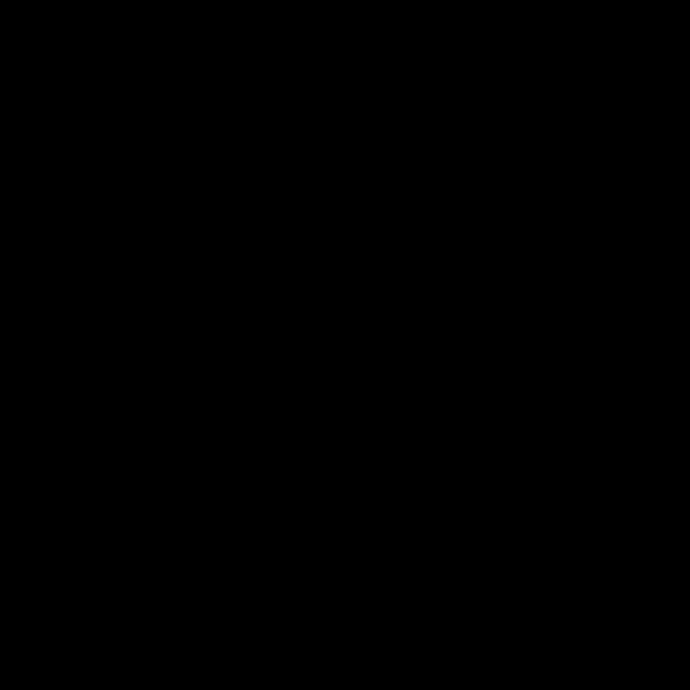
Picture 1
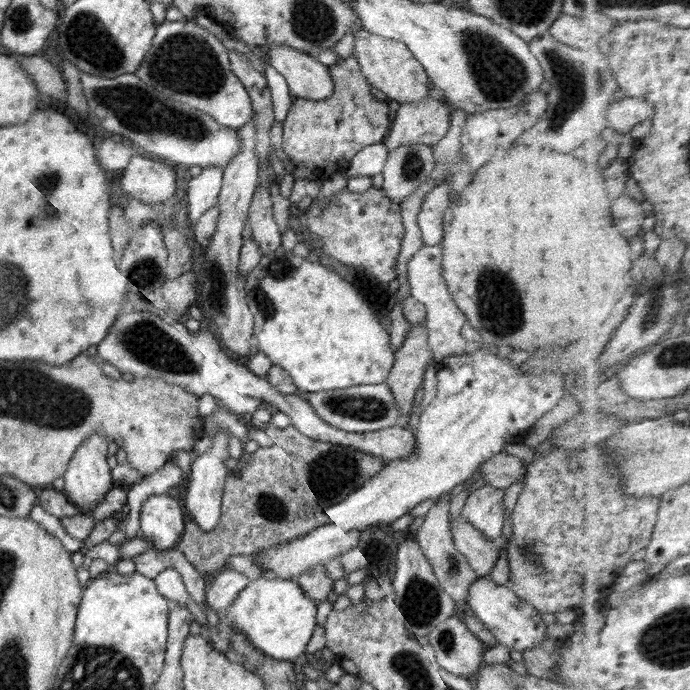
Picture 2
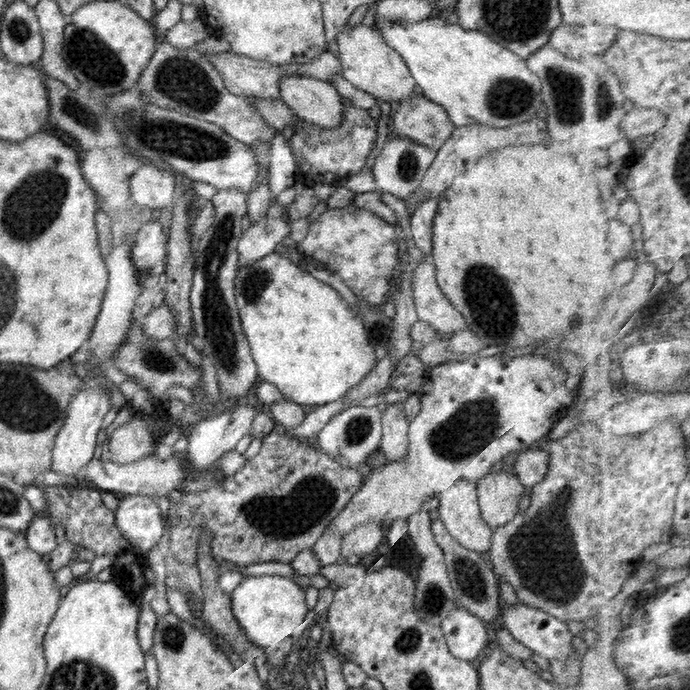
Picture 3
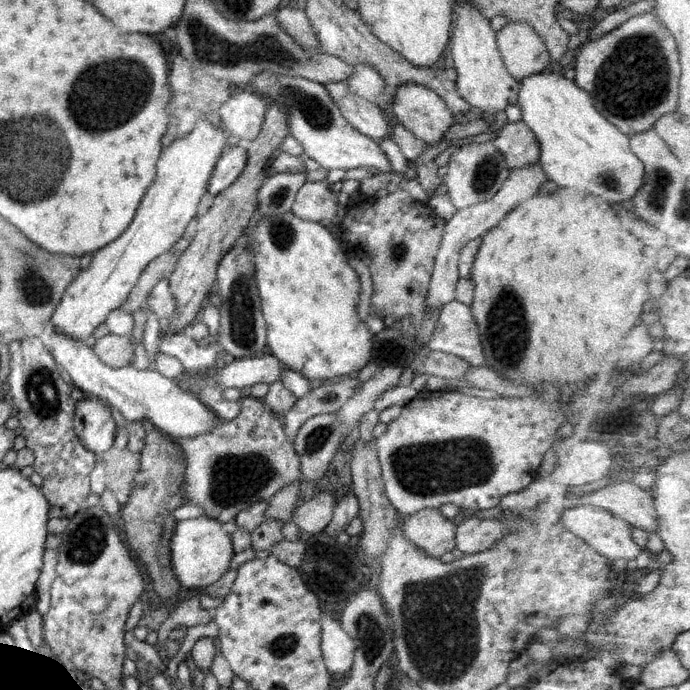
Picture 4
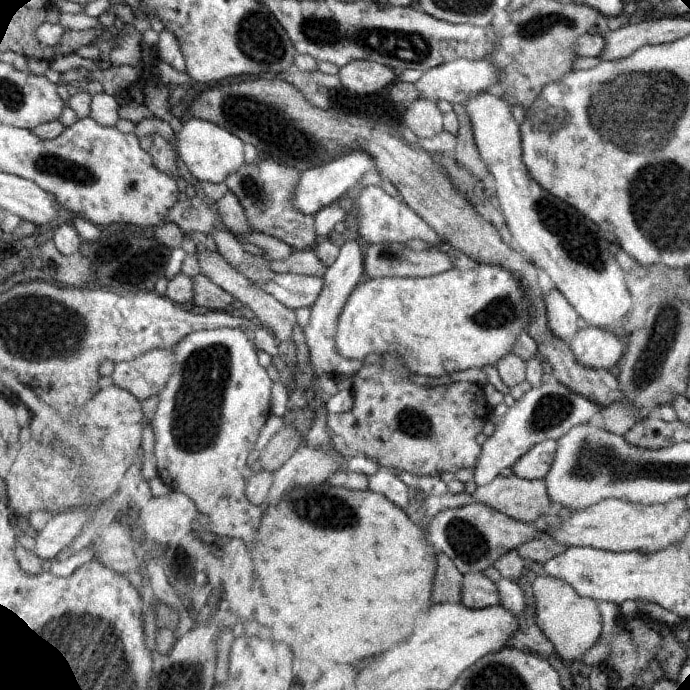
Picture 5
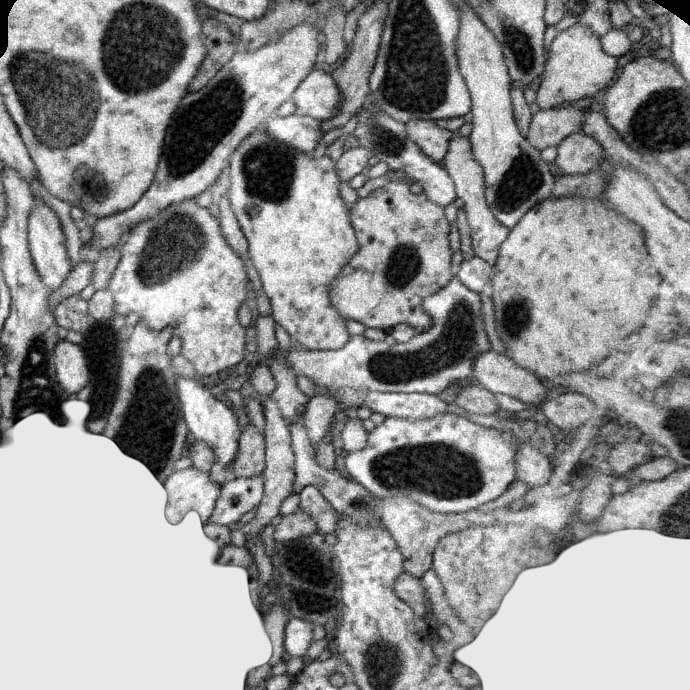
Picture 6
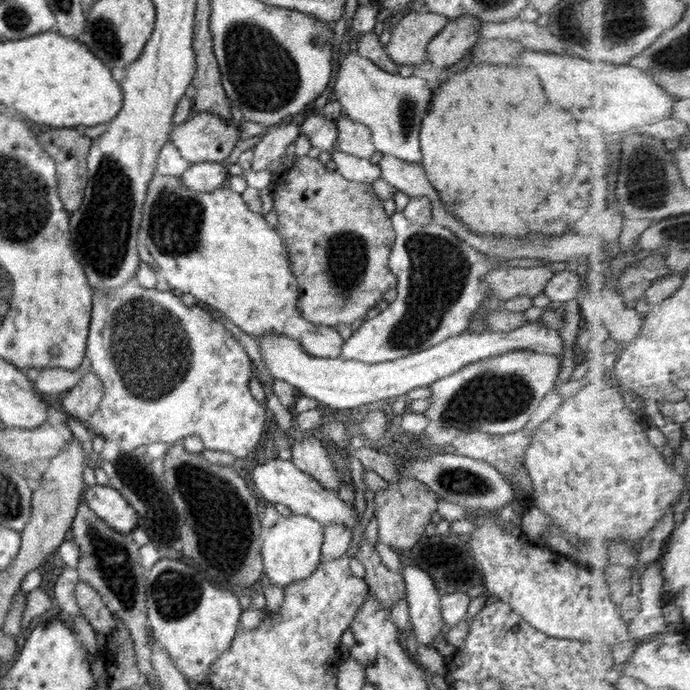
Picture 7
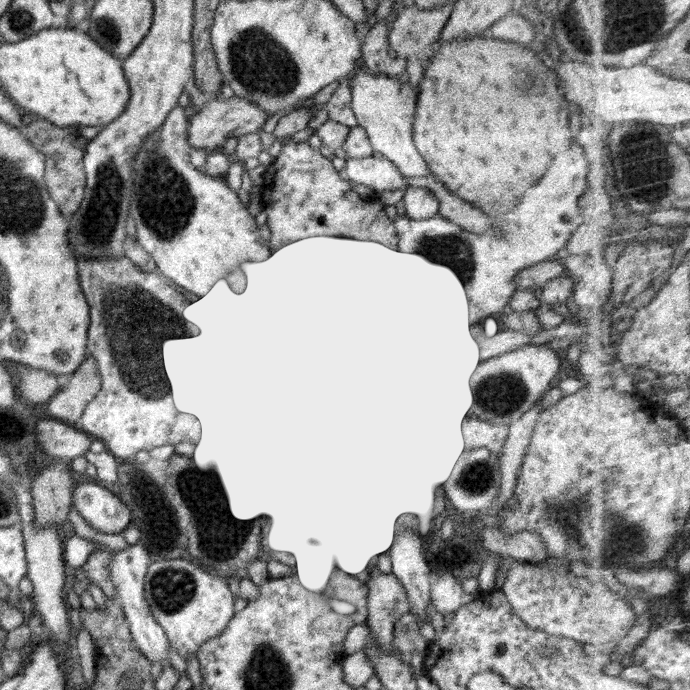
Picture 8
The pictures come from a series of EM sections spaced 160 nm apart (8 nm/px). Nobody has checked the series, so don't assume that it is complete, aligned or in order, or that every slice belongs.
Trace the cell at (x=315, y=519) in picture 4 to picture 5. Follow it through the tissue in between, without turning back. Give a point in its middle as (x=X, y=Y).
(x=280, y=320)

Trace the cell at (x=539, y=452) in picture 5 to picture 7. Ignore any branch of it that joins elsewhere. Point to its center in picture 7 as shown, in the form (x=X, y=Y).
(x=323, y=133)

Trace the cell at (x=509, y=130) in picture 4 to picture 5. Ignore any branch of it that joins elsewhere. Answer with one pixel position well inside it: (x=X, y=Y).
(x=478, y=590)

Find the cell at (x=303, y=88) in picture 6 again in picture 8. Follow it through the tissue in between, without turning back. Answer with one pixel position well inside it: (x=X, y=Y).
(x=208, y=129)

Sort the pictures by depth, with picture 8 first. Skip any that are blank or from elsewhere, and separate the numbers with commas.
8, 7, 6, 5, 4, 3, 2

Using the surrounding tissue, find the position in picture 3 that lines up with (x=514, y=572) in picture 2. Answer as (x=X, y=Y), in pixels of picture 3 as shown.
(x=529, y=571)

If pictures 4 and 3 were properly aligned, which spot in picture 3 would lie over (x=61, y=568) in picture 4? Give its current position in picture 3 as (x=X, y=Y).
(x=153, y=664)

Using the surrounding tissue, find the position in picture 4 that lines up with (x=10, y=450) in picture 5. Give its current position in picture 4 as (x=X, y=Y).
(x=561, y=622)

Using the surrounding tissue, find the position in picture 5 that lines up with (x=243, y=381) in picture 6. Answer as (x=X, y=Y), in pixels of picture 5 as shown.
(x=328, y=238)

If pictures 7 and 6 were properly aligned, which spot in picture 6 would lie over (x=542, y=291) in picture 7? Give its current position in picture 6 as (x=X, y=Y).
(x=541, y=402)

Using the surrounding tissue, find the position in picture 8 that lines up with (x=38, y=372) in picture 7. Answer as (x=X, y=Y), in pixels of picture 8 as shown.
(x=38, y=371)

